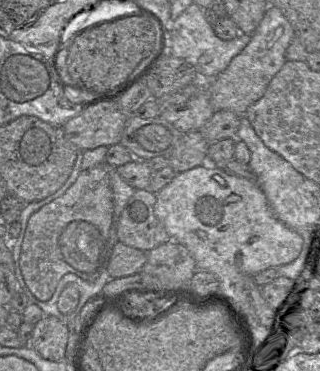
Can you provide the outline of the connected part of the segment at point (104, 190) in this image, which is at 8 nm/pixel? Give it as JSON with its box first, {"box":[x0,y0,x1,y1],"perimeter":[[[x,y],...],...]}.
{"box":[20,163,117,301],"perimeter":[[[103,163],[82,170],[62,196],[42,206],[29,217],[20,251],[20,270],[33,296],[40,301],[47,301],[53,296],[59,280],[67,273],[76,274],[89,282],[96,280],[103,269],[107,269],[117,242],[113,193],[107,175],[107,165]]]}

